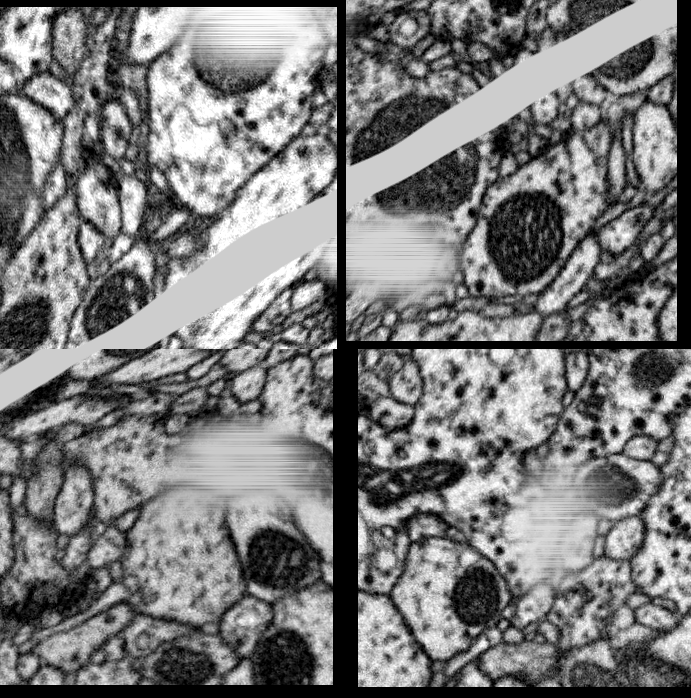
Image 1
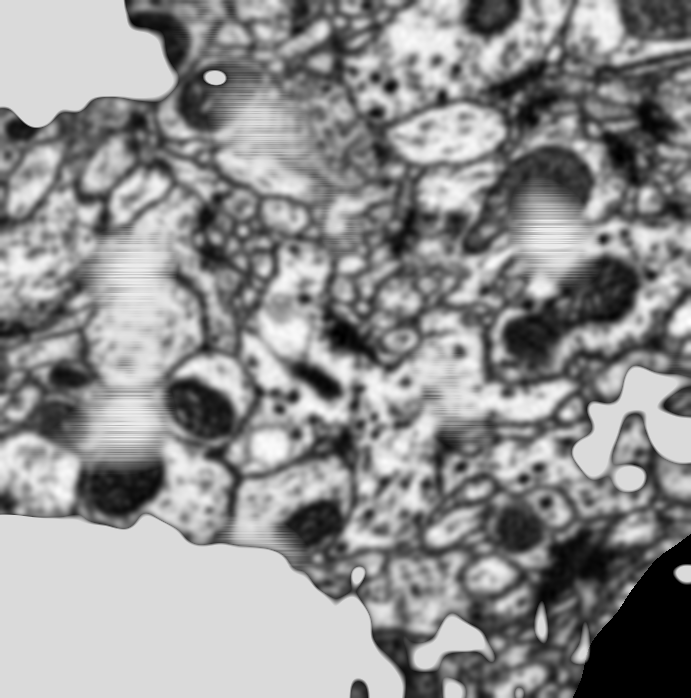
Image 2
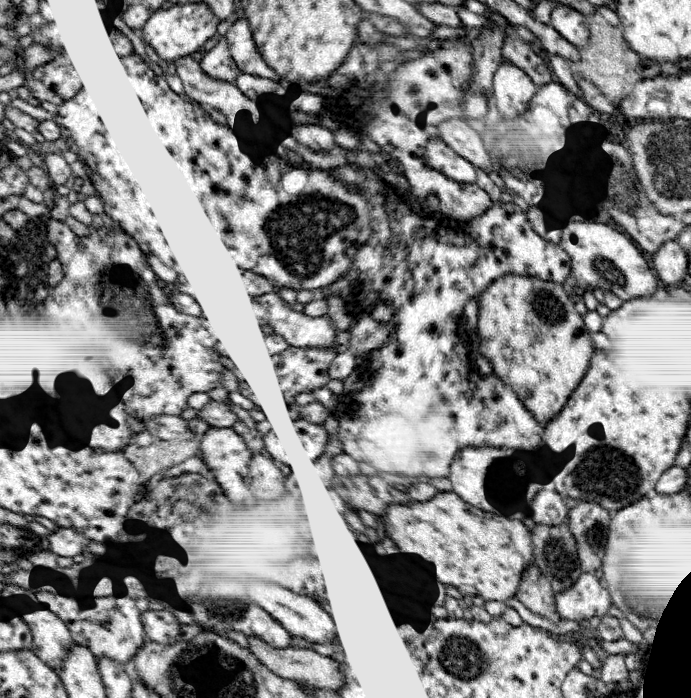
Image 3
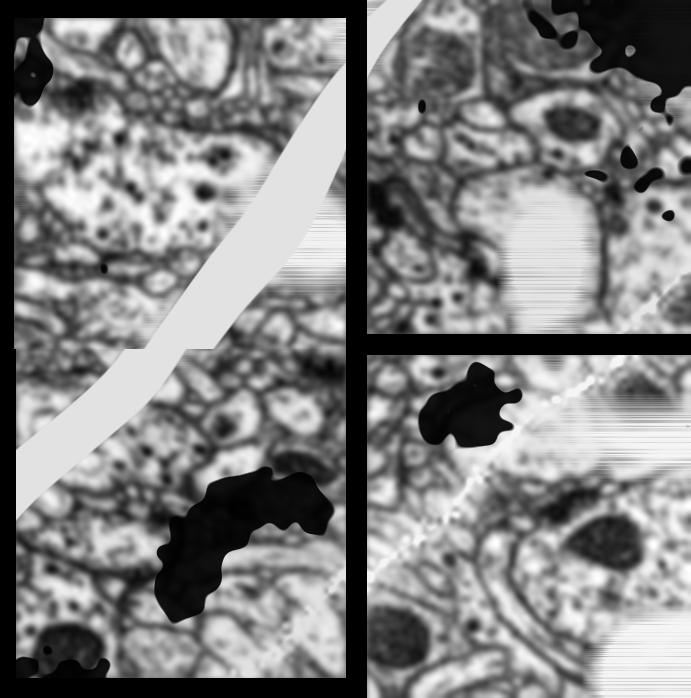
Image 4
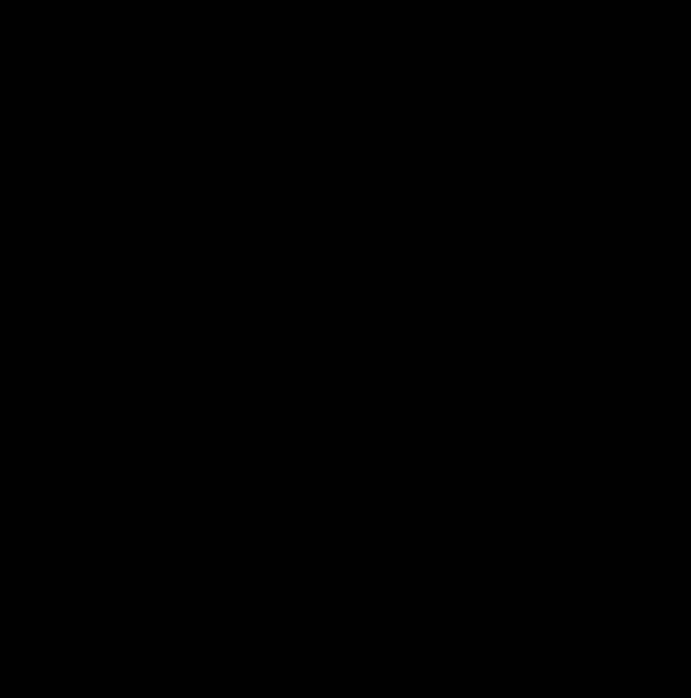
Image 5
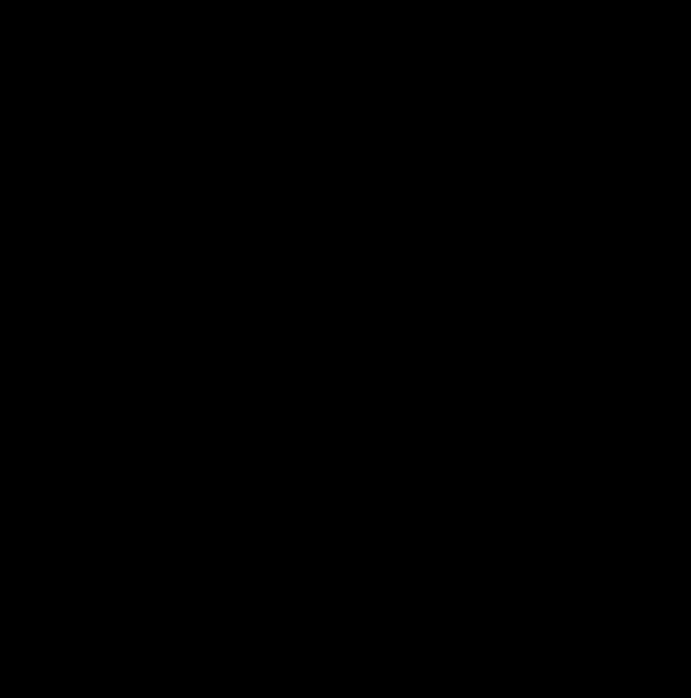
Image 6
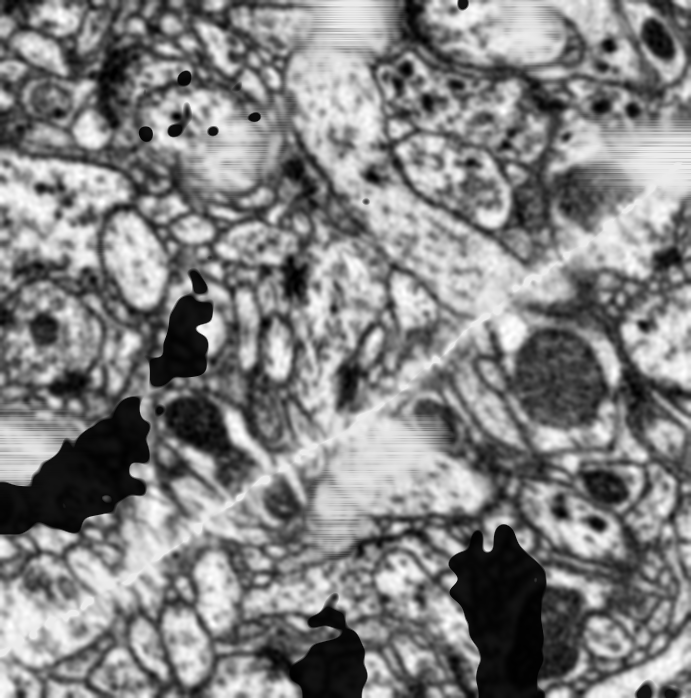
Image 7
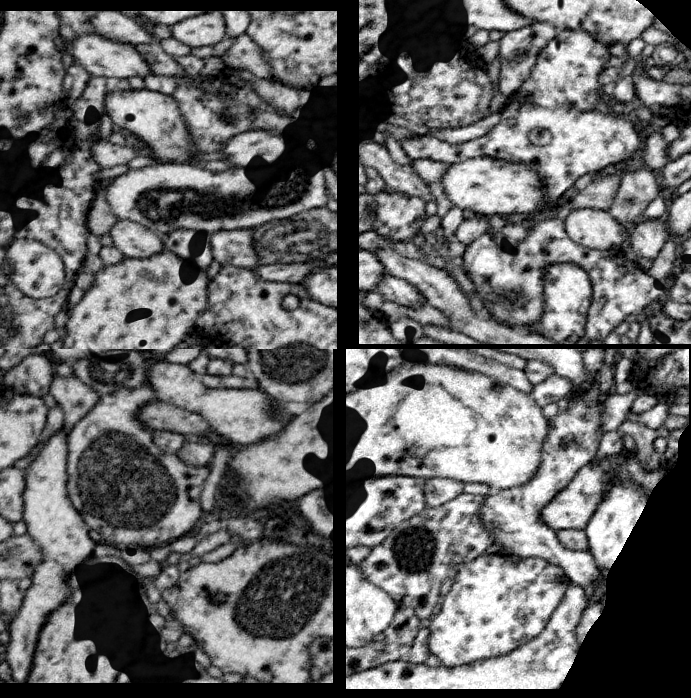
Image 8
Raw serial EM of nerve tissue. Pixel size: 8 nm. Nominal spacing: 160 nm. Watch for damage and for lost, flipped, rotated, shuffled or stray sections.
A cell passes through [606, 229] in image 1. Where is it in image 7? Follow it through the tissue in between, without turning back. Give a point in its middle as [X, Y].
[279, 30]

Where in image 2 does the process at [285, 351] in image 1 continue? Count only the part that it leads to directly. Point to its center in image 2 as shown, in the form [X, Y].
[346, 206]

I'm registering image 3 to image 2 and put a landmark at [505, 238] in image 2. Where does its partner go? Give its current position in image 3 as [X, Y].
[177, 325]

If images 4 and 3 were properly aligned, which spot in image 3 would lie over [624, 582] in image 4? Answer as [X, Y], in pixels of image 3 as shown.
[485, 692]

